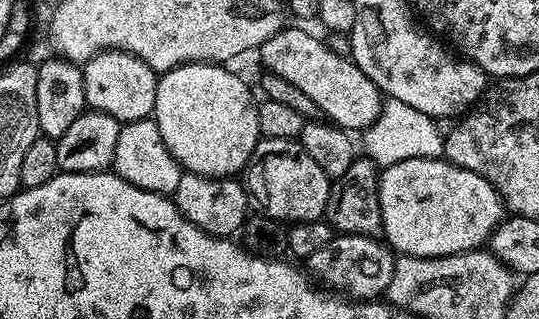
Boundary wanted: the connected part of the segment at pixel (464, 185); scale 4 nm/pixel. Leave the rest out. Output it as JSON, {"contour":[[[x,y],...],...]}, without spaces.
{"contour":[[[421,155],[419,157],[409,157],[396,163],[386,164],[379,173],[379,200],[381,201],[381,217],[383,218],[382,234],[385,236],[386,242],[396,252],[405,255],[452,255],[461,251],[474,251],[482,248],[490,240],[496,225],[499,224],[500,219],[504,218],[505,215],[505,200],[486,177],[465,167],[458,167],[458,165],[446,157]]]}

